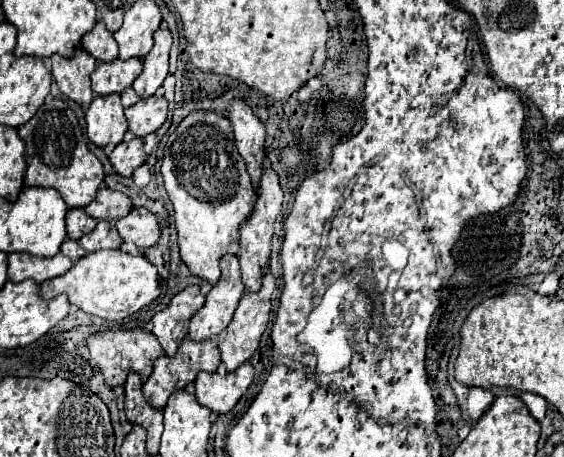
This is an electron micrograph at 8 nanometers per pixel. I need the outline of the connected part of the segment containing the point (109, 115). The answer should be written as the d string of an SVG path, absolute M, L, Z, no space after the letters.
M120 94L110 96L96 96L86 110L86 134L88 140L98 146L106 148L108 144L116 146L122 142L124 132L128 130L124 118L124 106L120 102Z

